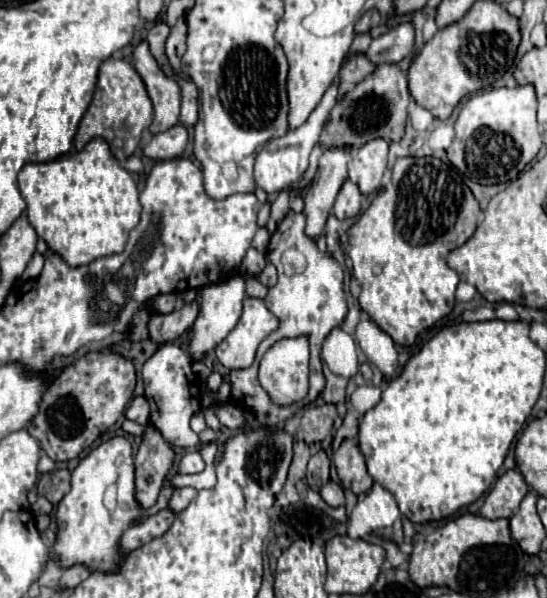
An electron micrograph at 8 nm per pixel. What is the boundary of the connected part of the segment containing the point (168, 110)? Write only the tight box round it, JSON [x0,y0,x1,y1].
[134,42,180,134]

